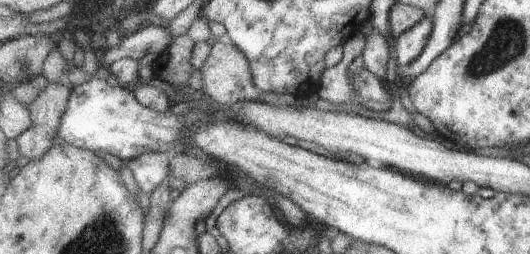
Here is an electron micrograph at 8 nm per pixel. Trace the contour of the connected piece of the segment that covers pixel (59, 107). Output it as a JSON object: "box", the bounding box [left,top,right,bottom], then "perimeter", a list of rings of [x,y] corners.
{"box":[16,82,73,161],"perimeter":[[[48,82],[37,100],[27,106],[34,125],[16,140],[20,155],[26,156],[31,161],[39,160],[56,145],[55,136],[59,135],[63,115],[70,105],[73,88],[71,83]]]}

